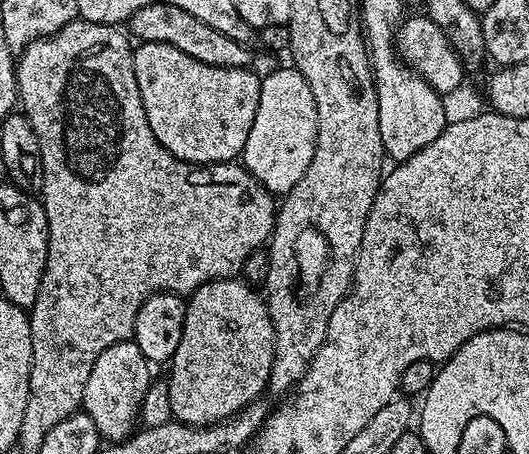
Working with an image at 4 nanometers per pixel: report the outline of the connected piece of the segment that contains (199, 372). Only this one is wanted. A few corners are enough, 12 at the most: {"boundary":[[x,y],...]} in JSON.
{"boundary":[[243,278],[187,296],[172,419],[209,428],[265,394],[276,334]]}

